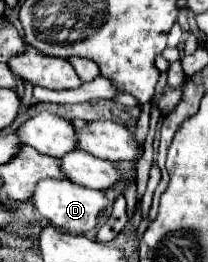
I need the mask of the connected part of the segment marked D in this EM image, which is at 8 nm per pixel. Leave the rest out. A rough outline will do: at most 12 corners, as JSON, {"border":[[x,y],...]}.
{"border":[[41,180],[35,210],[55,228],[85,234],[107,210],[101,190]]}

